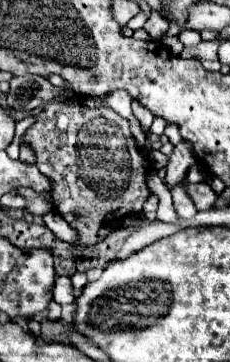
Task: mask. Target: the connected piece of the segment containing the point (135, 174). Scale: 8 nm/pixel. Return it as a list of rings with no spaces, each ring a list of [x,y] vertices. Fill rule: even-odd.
[[[55,99],[41,109],[35,123],[27,129],[25,139],[37,153],[37,169],[51,179],[55,209],[79,231],[75,245],[93,247],[101,225],[139,213],[149,197],[145,185],[149,159],[139,153],[129,131],[129,121],[109,107],[87,109],[85,105],[61,105]],[[75,209],[81,213],[79,219],[73,215]]]

